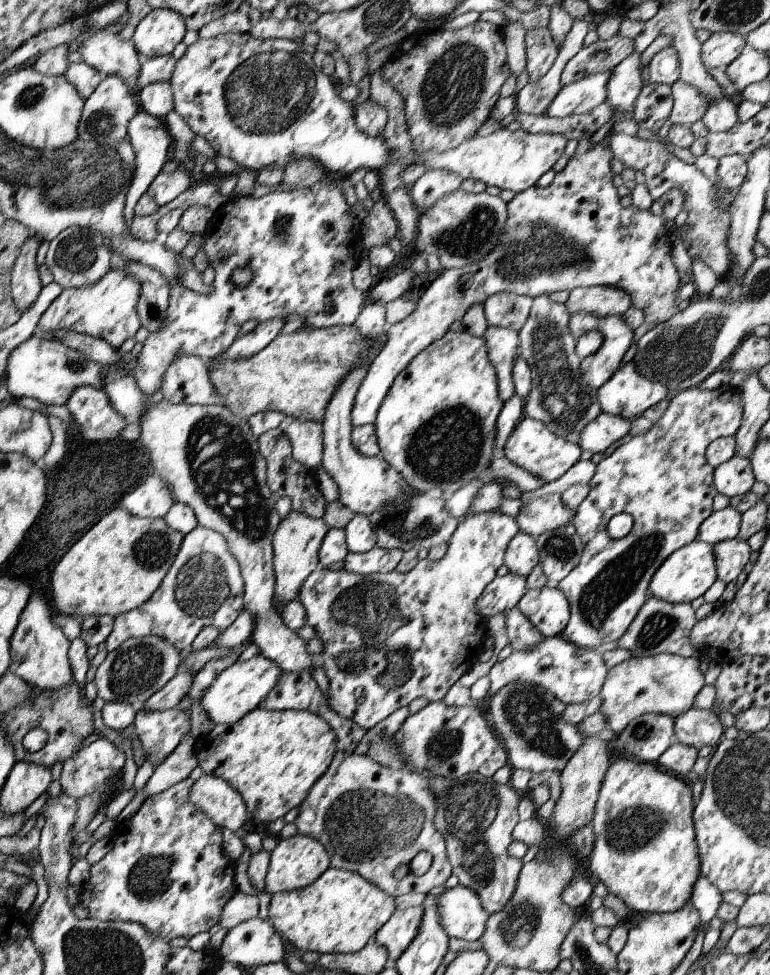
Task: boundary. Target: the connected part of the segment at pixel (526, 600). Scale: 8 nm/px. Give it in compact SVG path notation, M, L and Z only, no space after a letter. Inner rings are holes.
M556 587L527 590L517 607L546 638L560 636L567 627L569 602Z

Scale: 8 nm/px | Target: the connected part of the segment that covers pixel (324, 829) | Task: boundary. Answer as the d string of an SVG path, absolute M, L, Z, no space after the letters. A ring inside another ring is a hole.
M310 669L301 671L283 671L280 673L279 683L272 687L267 697L259 704L258 708L266 710L296 709L297 711L314 712L320 715L335 731L338 746L335 748L335 756L328 766L327 772L312 786L306 800L298 808L298 814L293 821L297 832L301 835L319 839L328 852L332 855L332 866L337 869L357 872L363 875L371 883L375 883L386 894L396 898L408 893L427 894L432 888L438 888L445 884L453 874L453 865L447 855L447 846L441 832L435 827L437 816L437 798L432 792L431 784L424 774L410 769L398 769L381 765L366 754L356 754L356 744L364 741L367 730L358 726L353 720L344 718L332 710L327 697L312 677ZM421 850L430 852L433 856L429 870L422 876L415 876L411 870L402 880L394 879L396 866L402 863L410 863L412 858Z

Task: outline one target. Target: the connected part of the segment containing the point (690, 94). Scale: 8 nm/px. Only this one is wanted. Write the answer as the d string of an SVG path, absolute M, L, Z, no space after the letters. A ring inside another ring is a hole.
M682 80L676 81L670 88L672 89L673 109L667 123L690 126L704 116L711 101L704 99L697 88Z

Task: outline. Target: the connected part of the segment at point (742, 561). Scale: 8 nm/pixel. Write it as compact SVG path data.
M736 537L713 544L713 553L716 561L717 578L726 584L736 580L748 562L750 547L745 540Z

